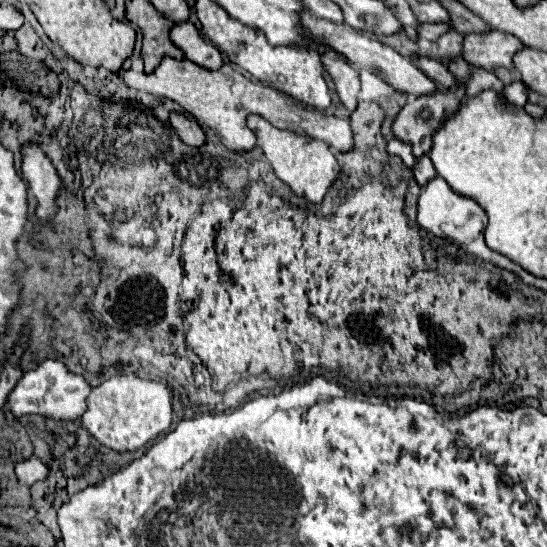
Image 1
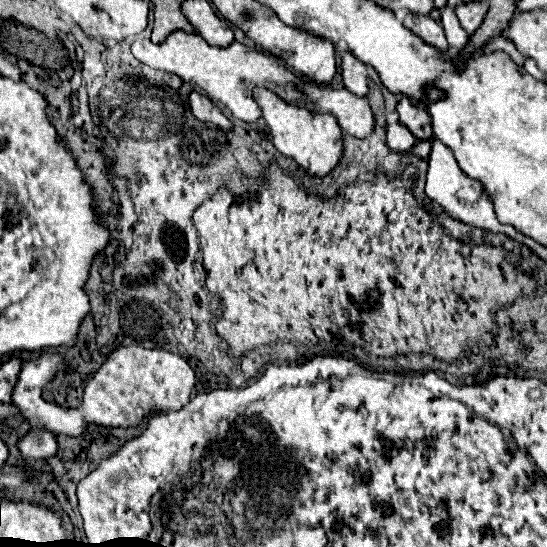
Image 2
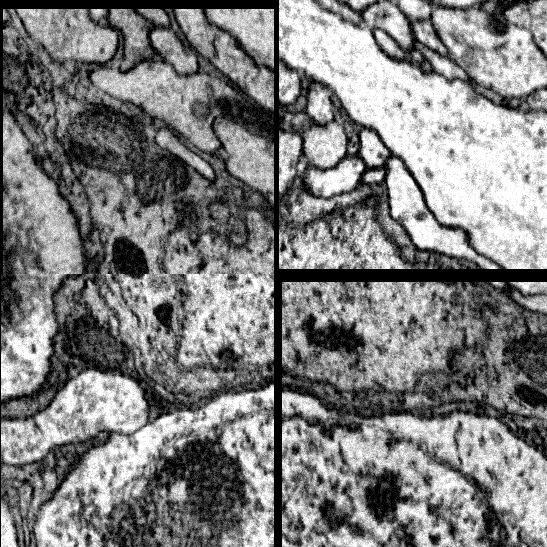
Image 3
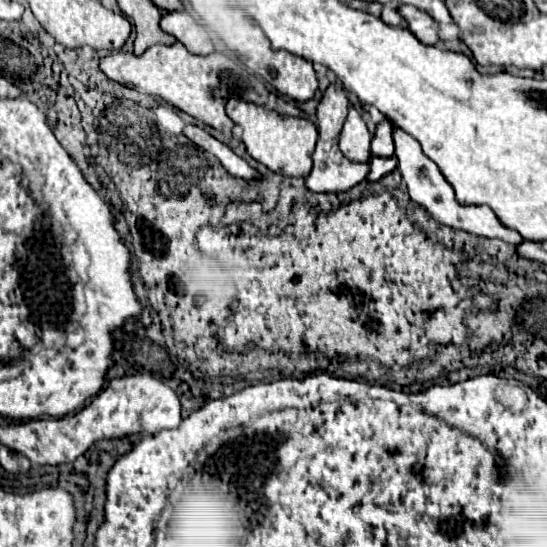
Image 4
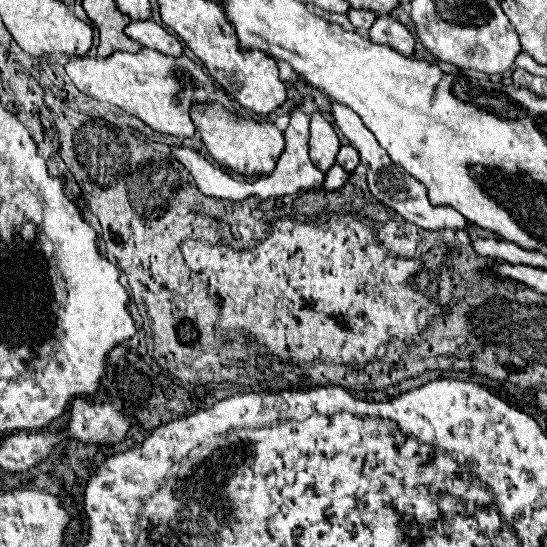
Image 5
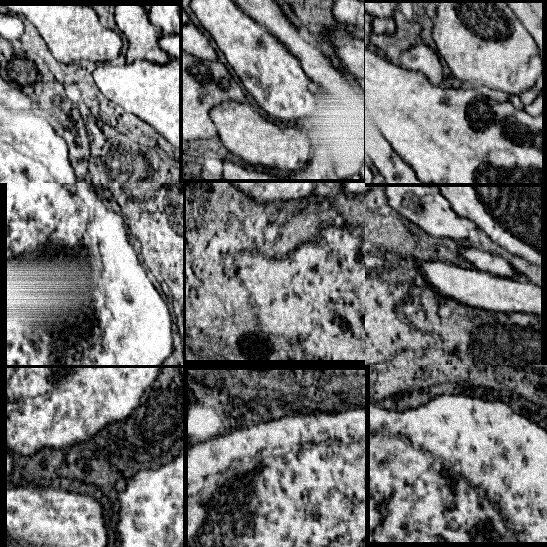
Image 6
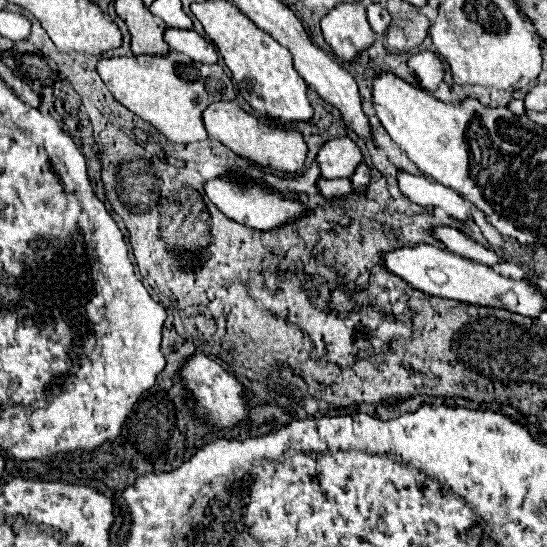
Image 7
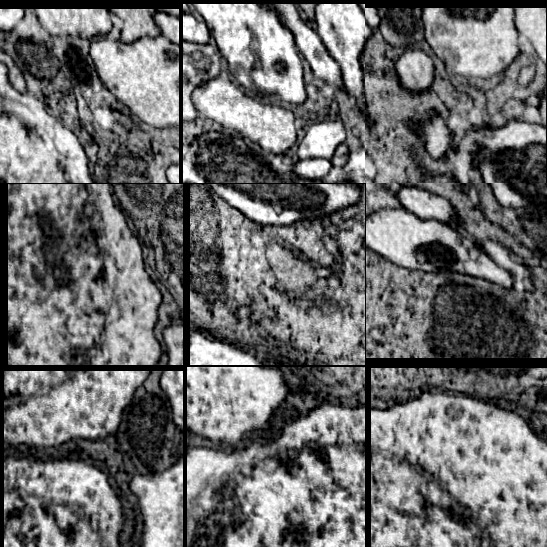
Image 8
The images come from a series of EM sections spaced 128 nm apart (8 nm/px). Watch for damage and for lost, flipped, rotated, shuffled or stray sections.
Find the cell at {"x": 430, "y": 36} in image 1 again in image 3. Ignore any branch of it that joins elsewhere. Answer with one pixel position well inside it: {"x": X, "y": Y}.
{"x": 497, "y": 54}

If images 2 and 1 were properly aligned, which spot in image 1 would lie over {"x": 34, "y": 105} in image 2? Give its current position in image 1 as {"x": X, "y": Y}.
{"x": 21, "y": 131}

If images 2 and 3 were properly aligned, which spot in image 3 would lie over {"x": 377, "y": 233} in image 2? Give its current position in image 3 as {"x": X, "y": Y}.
{"x": 341, "y": 254}

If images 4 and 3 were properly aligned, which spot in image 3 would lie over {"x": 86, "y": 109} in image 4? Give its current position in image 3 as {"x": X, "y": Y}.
{"x": 66, "y": 120}

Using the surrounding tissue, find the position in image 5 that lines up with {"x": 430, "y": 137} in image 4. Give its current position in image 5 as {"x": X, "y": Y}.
{"x": 399, "y": 142}

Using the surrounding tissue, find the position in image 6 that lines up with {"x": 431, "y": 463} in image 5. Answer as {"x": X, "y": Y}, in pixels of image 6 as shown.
{"x": 455, "y": 474}

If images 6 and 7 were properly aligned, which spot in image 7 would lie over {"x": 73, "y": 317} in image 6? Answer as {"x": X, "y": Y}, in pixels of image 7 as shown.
{"x": 67, "y": 317}

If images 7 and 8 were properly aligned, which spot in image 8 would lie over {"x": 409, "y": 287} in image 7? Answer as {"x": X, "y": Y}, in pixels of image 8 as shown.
{"x": 404, "y": 259}

